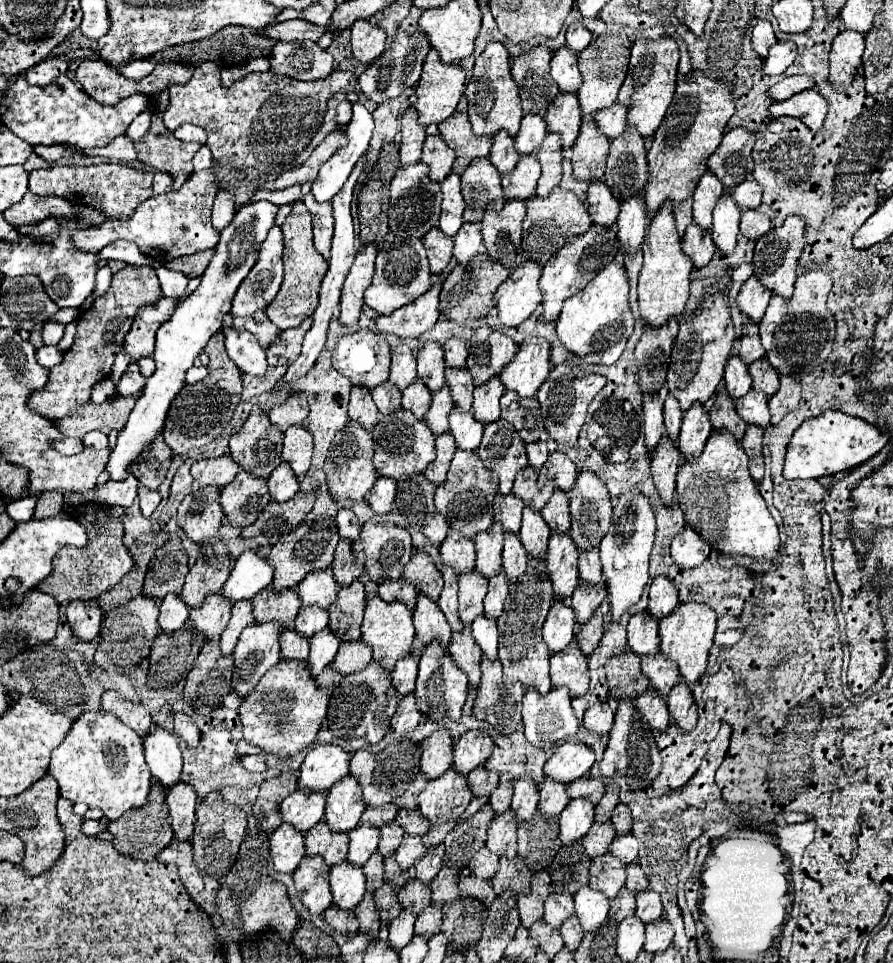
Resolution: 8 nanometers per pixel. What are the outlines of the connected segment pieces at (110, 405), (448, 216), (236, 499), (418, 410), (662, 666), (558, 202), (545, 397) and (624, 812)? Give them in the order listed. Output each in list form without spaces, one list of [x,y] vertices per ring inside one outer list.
[[[111,396],[103,404],[95,404],[95,402],[83,404],[83,408],[75,412],[75,416],[59,420],[57,426],[65,436],[71,436],[71,438],[83,438],[91,430],[101,430],[101,432],[121,430],[137,398],[139,396],[133,396],[133,398]]]
[[[449,174],[441,182],[441,192],[443,192],[443,202],[441,202],[441,218],[439,218],[439,230],[447,236],[453,238],[461,224],[463,224],[463,210],[465,202],[461,196],[461,184],[457,174]]]
[[[241,470],[235,480],[221,490],[219,502],[229,524],[245,530],[257,520],[269,502],[267,482]]]
[[[421,380],[411,384],[411,388],[407,388],[407,392],[403,392],[403,398],[401,398],[403,410],[413,412],[417,418],[425,416],[429,404],[431,404],[431,394],[427,392],[427,388],[423,386]]]
[[[659,652],[647,660],[641,660],[641,672],[647,676],[649,686],[663,698],[669,696],[669,692],[679,682],[679,672],[675,672],[675,668],[671,668],[671,664],[667,664]]]
[[[553,188],[547,198],[533,196],[527,202],[527,216],[523,220],[523,252],[527,254],[527,260],[537,264],[547,264],[549,258],[555,256],[559,248],[565,246],[565,242],[573,236],[583,236],[591,228],[589,214],[585,206],[579,202],[579,198],[573,192],[567,192],[563,188]]]
[[[573,362],[559,364],[551,370],[547,382],[543,382],[543,386],[537,392],[537,400],[539,400],[541,416],[545,420],[545,430],[549,432],[551,440],[555,440],[555,444],[559,444],[559,446],[575,446],[577,444],[579,432],[585,424],[587,406],[591,404],[595,394],[605,386],[605,382],[607,382],[605,376],[587,374],[581,368],[577,368]]]
[[[617,804],[613,810],[613,828],[617,830],[617,836],[625,836],[631,832],[631,812],[625,804]]]

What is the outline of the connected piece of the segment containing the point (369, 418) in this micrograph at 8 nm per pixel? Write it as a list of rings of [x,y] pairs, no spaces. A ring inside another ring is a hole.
[[[351,388],[351,402],[349,402],[349,420],[359,422],[365,430],[373,430],[377,424],[379,412],[371,400],[371,392],[367,388]]]

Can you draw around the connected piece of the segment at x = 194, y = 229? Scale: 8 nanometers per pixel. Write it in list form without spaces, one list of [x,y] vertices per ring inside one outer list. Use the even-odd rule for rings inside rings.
[[[207,146],[199,148],[199,152],[193,158],[193,164],[195,164],[193,174],[177,192],[147,198],[135,208],[131,218],[109,218],[101,226],[91,226],[73,232],[71,234],[73,246],[81,252],[99,252],[103,246],[115,240],[127,240],[127,242],[135,242],[145,256],[151,256],[153,260],[159,262],[169,262],[173,258],[193,254],[197,250],[215,248],[219,242],[219,234],[211,226],[209,218],[211,218],[213,200],[217,196],[217,186],[211,176],[213,160]]]

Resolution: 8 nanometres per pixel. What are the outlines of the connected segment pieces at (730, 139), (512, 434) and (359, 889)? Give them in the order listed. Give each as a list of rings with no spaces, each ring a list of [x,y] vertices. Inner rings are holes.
[[[743,128],[729,130],[719,148],[709,156],[707,168],[717,180],[727,188],[735,188],[743,180],[747,180],[753,172],[753,160],[751,160],[751,148],[755,138],[751,132]]]
[[[505,420],[485,426],[477,454],[485,468],[499,478],[499,494],[507,496],[513,488],[517,472],[527,466],[525,444],[519,440],[519,432],[515,432],[515,428],[511,428]]]
[[[345,860],[345,864],[339,864],[331,868],[331,894],[333,904],[341,910],[353,910],[365,894],[365,874],[363,868],[355,868]]]

